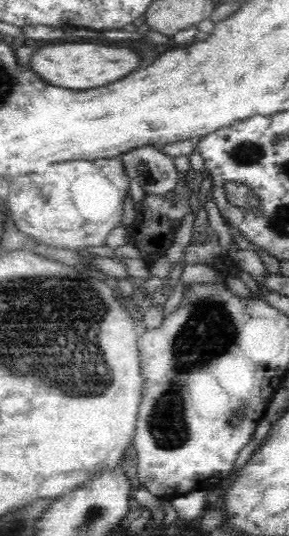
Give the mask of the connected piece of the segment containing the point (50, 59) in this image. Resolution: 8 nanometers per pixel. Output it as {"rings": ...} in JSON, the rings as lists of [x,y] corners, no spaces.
{"rings":[[[67,42],[48,45],[36,51],[30,59],[30,70],[50,86],[90,90],[126,77],[139,69],[140,62],[140,56],[128,47]]]}

